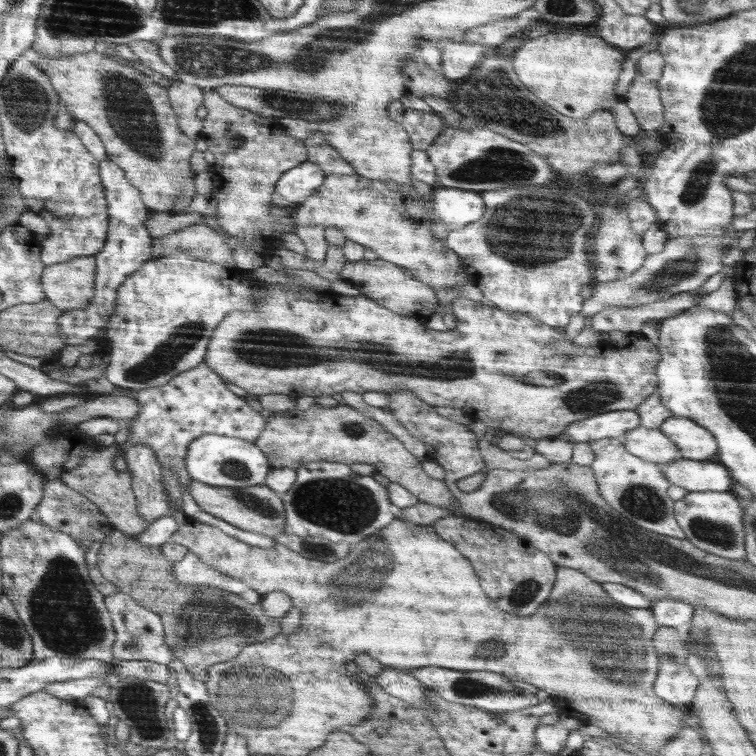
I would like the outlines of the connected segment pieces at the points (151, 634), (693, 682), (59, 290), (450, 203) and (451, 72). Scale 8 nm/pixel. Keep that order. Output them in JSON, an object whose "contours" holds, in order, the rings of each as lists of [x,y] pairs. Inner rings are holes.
{"contours":[[[[117,591],[112,596],[105,596],[106,606],[111,614],[117,638],[113,647],[114,661],[152,661],[162,665],[168,665],[173,660],[173,652],[165,643],[165,628],[161,616],[150,609],[139,605],[128,593]]],[[[665,654],[663,658],[666,660],[660,662],[654,694],[678,708],[686,708],[686,704],[694,701],[694,692],[700,682],[694,676],[692,668],[684,664],[678,666],[677,662],[674,664],[675,660],[670,660],[670,656],[671,654]]],[[[95,255],[45,266],[41,283],[47,294],[46,299],[61,311],[86,308],[95,296],[96,273]]],[[[437,185],[432,192],[433,213],[450,229],[482,219],[484,201],[480,193]]],[[[444,41],[439,73],[451,82],[461,81],[474,67],[485,58],[485,48],[475,42]],[[462,42],[462,44],[460,44]]]]}

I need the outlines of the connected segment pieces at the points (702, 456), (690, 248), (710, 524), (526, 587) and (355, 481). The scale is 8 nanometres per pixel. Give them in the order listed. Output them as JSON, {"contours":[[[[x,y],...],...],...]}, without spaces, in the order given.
{"contours":[[[[672,416],[660,429],[680,449],[684,459],[706,461],[716,459],[718,443],[713,434],[693,420]]],[[[674,238],[666,241],[662,252],[647,255],[646,261],[639,271],[634,275],[624,278],[624,280],[613,280],[610,282],[595,281],[592,294],[583,300],[584,306],[581,311],[574,316],[576,320],[566,328],[564,338],[573,340],[583,327],[585,317],[602,312],[606,307],[620,304],[620,308],[646,305],[658,301],[666,300],[671,296],[694,291],[700,288],[710,276],[722,272],[721,242],[716,238]]],[[[687,491],[686,496],[674,503],[674,516],[685,538],[696,548],[730,560],[745,560],[744,509],[740,498],[732,491]]],[[[464,515],[443,516],[430,528],[440,538],[454,544],[454,548],[458,548],[458,552],[462,552],[462,556],[466,556],[470,564],[474,564],[484,592],[504,612],[510,612],[514,616],[530,616],[548,598],[557,579],[558,566],[528,540],[490,522]]],[[[311,460],[295,471],[296,482],[281,499],[286,515],[284,534],[310,536],[315,539],[355,545],[376,534],[395,519],[390,511],[393,502],[389,499],[387,488],[378,484],[371,476],[356,474],[350,469],[349,464]]]]}

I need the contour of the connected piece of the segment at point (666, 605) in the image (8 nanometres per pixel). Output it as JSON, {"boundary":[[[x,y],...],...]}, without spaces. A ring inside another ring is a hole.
{"boundary":[[[658,599],[652,606],[655,620],[659,627],[674,627],[684,630],[692,620],[695,608],[678,599]]]}

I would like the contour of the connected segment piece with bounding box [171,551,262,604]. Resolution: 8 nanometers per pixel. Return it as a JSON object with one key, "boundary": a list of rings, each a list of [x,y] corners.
{"boundary":[[[190,551],[173,564],[171,576],[180,584],[212,586],[237,594],[242,597],[242,600],[250,604],[260,602],[262,597],[259,592],[250,588],[248,584],[244,584],[239,578],[228,576],[215,568],[210,568]]]}

